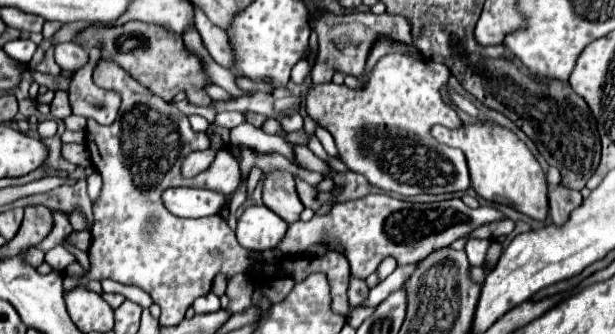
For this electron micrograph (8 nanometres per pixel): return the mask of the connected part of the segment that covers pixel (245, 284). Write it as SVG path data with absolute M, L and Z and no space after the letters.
M236 275L230 281L232 283L228 283L228 291L226 291L226 295L230 297L228 311L230 313L244 313L252 305L250 303L250 295L254 291L252 281L246 275Z

